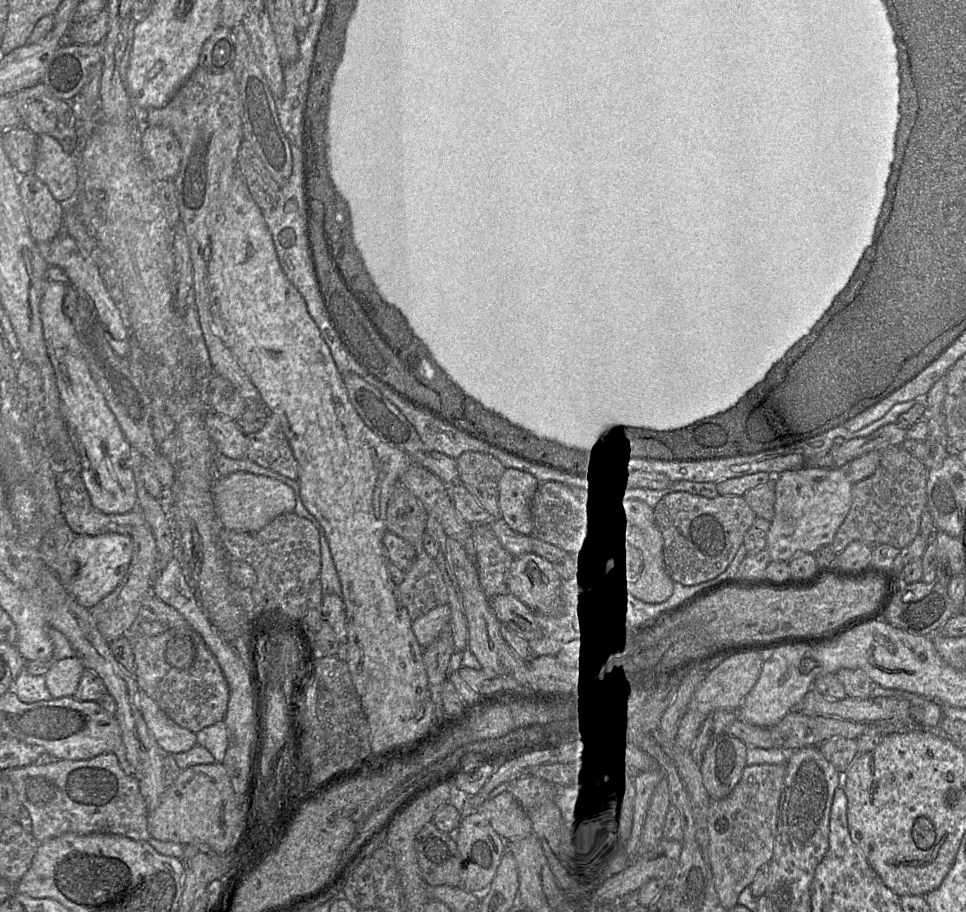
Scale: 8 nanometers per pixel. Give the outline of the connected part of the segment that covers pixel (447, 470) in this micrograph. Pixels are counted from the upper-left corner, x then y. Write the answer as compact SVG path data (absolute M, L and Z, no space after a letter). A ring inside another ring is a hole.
M355 373L344 375L344 383L348 390L349 400L365 425L382 441L407 453L414 462L434 473L446 485L459 483L459 470L456 459L428 449L422 442L414 426L399 408L388 399L377 387L365 381Z

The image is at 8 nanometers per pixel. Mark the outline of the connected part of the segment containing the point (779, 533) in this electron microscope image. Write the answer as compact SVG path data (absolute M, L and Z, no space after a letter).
M806 465L773 476L774 517L765 548L771 562L788 563L798 553L814 555L820 547L832 544L852 505L853 484L846 475L846 469Z

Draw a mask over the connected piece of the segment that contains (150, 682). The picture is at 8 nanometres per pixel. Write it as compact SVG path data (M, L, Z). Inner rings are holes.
M189 626L171 627L157 636L142 636L131 633L128 629L124 632L132 647L136 670L134 677L149 697L178 725L194 733L211 726L225 717L228 701L229 686L215 656L207 647L202 636Z

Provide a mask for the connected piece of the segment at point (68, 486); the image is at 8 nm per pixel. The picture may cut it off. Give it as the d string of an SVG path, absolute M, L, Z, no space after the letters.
M68 470L58 474L56 485L61 501L61 513L76 535L95 536L104 533L130 535L136 525L136 514L142 511L137 505L125 514L105 514L96 509L91 503L88 491L78 471Z

